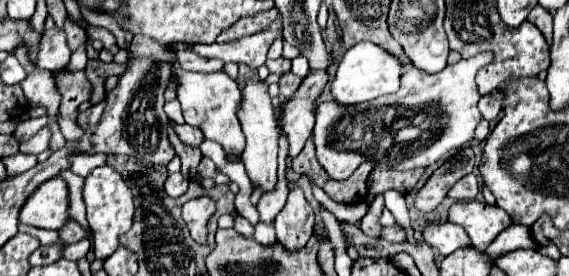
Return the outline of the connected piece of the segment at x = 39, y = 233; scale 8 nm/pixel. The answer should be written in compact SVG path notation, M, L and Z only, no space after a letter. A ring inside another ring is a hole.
M20 223L18 230L23 233L27 233L34 237L38 237L41 245L61 245L63 248L66 247L66 244L62 243L59 239L58 231L50 231L41 228L36 228L33 226L28 226Z

